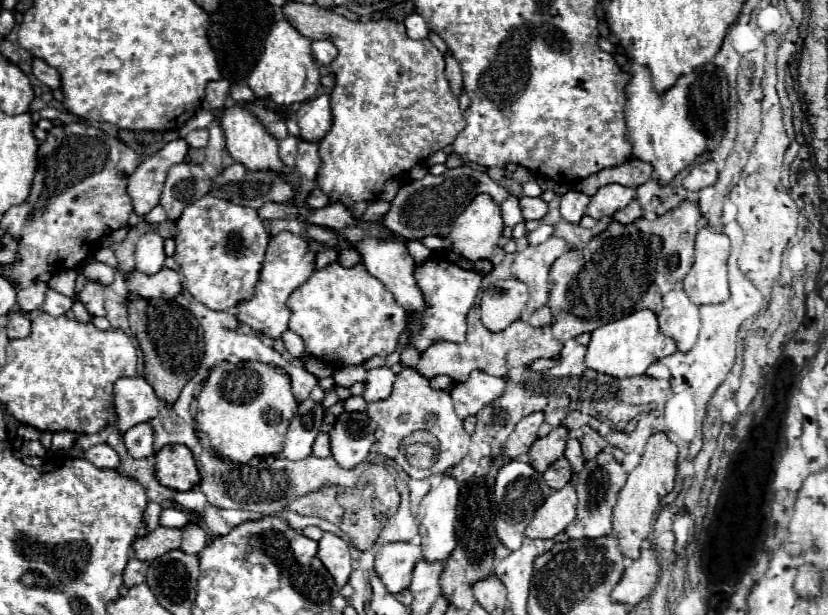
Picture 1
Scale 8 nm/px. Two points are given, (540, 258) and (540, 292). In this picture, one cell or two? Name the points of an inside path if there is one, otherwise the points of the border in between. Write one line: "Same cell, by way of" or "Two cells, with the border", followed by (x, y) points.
Same cell, by way of (540, 275)

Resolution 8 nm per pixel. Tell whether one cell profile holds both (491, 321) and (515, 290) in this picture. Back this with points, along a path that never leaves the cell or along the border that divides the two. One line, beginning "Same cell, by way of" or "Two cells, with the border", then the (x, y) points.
Same cell, by way of (508, 307)

